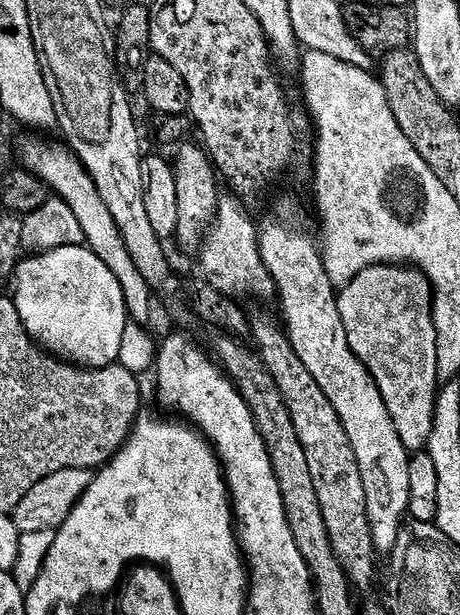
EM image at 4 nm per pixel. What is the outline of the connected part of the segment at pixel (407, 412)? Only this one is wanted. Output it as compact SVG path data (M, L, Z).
M378 264L372 268L361 270L361 274L357 274L357 278L353 278L353 282L342 285L337 299L341 310L341 322L345 322L345 338L349 338L349 346L353 350L353 354L357 354L359 361L369 370L373 382L377 382L377 390L381 390L381 398L385 398L385 406L389 410L389 418L393 418L393 426L397 426L397 434L401 434L401 442L412 453L424 451L429 442L429 436L433 434L435 403L439 397L439 389L441 387L437 372L437 330L433 322L435 305L433 303L433 289L430 282L427 281L427 275L412 266Z

